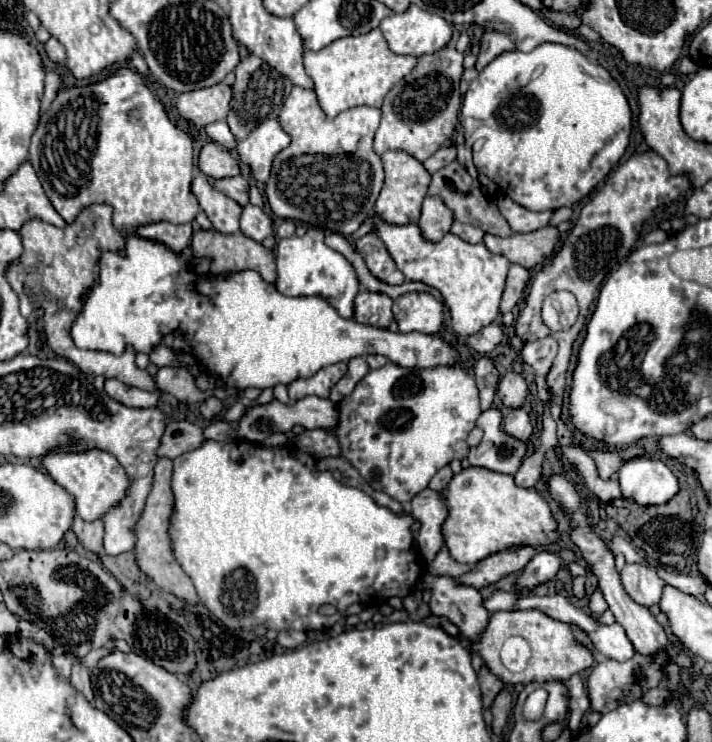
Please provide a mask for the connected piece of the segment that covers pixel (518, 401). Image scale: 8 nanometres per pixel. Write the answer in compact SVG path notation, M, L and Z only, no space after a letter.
M507 372L497 386L497 396L499 400L509 406L509 408L519 408L527 396L527 382L515 374L515 372Z

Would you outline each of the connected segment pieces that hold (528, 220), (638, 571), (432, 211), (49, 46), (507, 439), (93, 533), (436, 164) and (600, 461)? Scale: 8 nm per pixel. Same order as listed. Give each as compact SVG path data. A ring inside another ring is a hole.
M499 196L497 204L513 232L535 232L535 230L547 226L551 220L549 210L547 212L531 212L531 210L515 204L509 196Z
M625 564L621 570L621 582L627 594L643 606L659 604L665 580L645 564Z
M427 196L423 200L421 218L417 224L419 224L425 240L439 242L449 232L449 228L453 224L453 212L443 204L441 198Z
M49 38L49 40L45 42L45 52L47 52L47 56L49 56L51 62L61 64L61 62L65 60L65 48L63 48L55 38Z
M493 408L479 416L477 426L485 434L481 444L469 450L467 460L471 466L487 468L501 474L515 474L525 458L527 444L505 434L501 422L503 422L501 412Z
M75 516L73 532L75 532L79 544L81 544L87 552L91 552L91 554L95 554L95 556L103 554L103 522L101 522L101 520L85 522L85 520L81 520L79 516Z
M443 146L443 148L439 148L431 158L427 158L427 160L423 162L423 166L425 166L425 170L427 170L429 174L433 174L433 172L441 170L443 166L447 166L449 162L453 162L455 158L457 158L455 146Z
M597 449L584 451L595 460L598 474L603 480L610 479L611 475L614 474L615 471L618 471L626 462L609 451L600 451Z

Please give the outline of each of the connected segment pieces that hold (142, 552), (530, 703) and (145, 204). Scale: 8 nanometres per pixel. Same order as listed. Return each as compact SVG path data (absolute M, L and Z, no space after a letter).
M159 458L159 462L155 464L155 478L153 478L153 488L147 496L147 504L143 510L141 520L135 526L135 534L137 534L137 544L135 544L135 556L137 556L137 564L139 568L151 576L151 580L171 592L173 596L177 596L179 600L185 600L189 604L197 604L199 596L195 592L195 586L191 582L191 578L181 570L181 566L177 564L175 556L173 556L173 546L171 546L171 536L169 536L169 526L171 526L171 514L173 514L173 494L171 494L171 476L173 476L173 462L169 458Z
M543 688L531 692L525 700L525 706L523 706L523 716L527 720L539 720L543 710L545 710L545 702L547 702L547 692Z
M129 68L99 84L59 92L31 138L29 158L65 222L73 222L91 204L109 204L117 230L163 220L187 224L199 214L199 202L191 194L191 138L169 122L153 90Z

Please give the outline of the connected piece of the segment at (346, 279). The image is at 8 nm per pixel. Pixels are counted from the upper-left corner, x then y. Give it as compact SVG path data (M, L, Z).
M309 228L305 236L291 236L279 240L275 246L277 258L277 290L285 296L321 296L343 318L353 318L353 298L359 292L355 268L343 254L325 244L325 234L319 228Z

